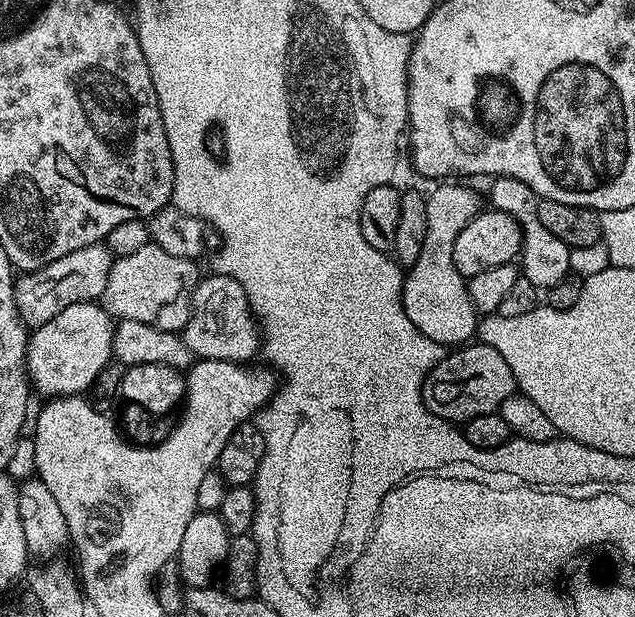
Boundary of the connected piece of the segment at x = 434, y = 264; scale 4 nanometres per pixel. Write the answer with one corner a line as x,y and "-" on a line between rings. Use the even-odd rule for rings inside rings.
440,182
437,184
440,185
432,193
429,191
426,196
428,201
426,238
422,242
422,254
418,254
418,258
407,269
404,278
404,309
410,322
414,322
414,326
418,326
418,330
422,330
422,334
426,334
426,338
445,346
464,346
477,335
478,313
470,302
466,277
458,270
458,266
454,266
452,251
454,250
454,238
458,238
458,234
462,234
466,222
470,222
476,217
477,212
481,211
482,204
476,197
475,190
464,185
467,183

